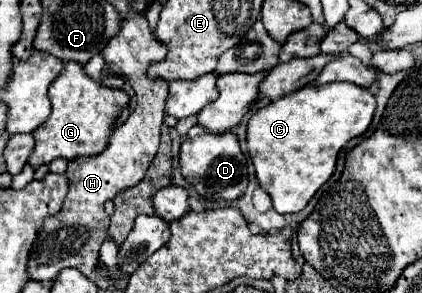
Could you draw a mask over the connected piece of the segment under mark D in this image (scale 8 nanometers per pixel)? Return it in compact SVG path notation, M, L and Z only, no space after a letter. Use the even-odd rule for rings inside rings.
M193 126L183 138L179 164L185 180L205 198L205 200L235 200L247 188L247 160L241 152L239 138L233 132L209 132L203 126Z

